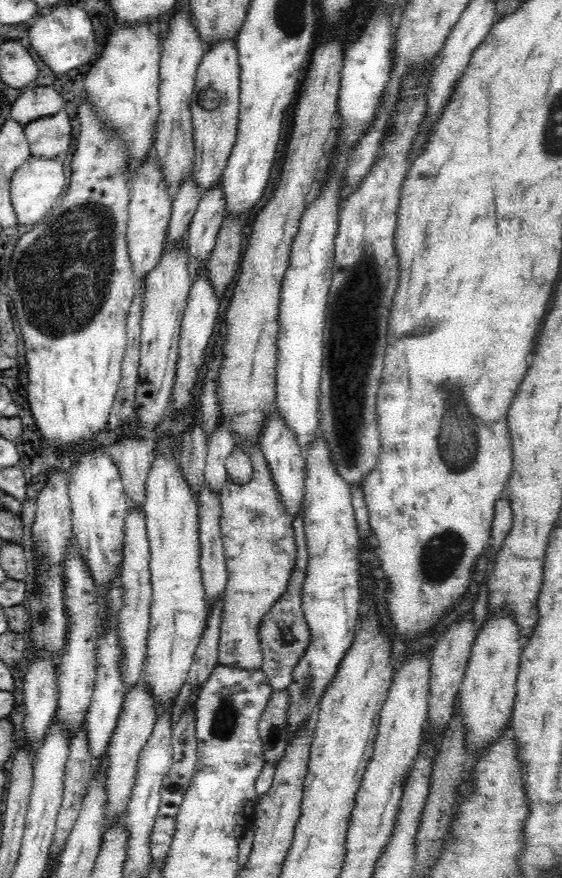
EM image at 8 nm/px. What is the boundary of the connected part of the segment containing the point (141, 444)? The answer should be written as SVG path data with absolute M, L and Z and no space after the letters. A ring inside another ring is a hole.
M125 436L108 448L118 467L126 498L133 506L144 506L146 478L152 466L154 446L154 442L148 442L139 436Z

